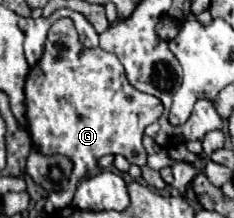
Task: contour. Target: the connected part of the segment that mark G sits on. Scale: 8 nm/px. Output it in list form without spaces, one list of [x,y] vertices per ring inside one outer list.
[[[62,17],[50,27],[44,55],[38,65],[30,69],[26,81],[28,133],[42,153],[62,153],[70,157],[74,161],[72,177],[80,179],[96,169],[100,157],[120,153],[142,169],[144,181],[150,187],[164,189],[166,183],[160,173],[146,165],[146,151],[142,147],[146,125],[154,123],[160,115],[160,99],[134,89],[114,53],[102,51],[100,47],[86,49],[78,39],[72,19]]]

